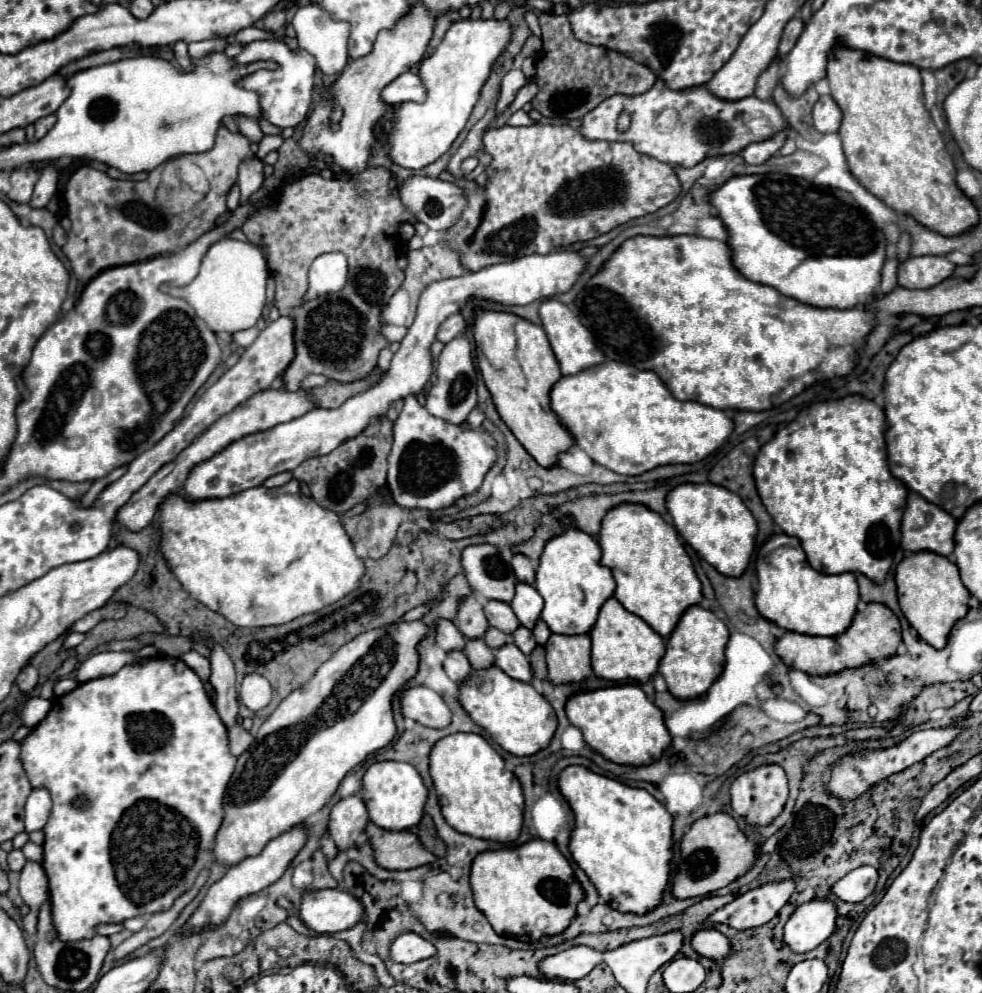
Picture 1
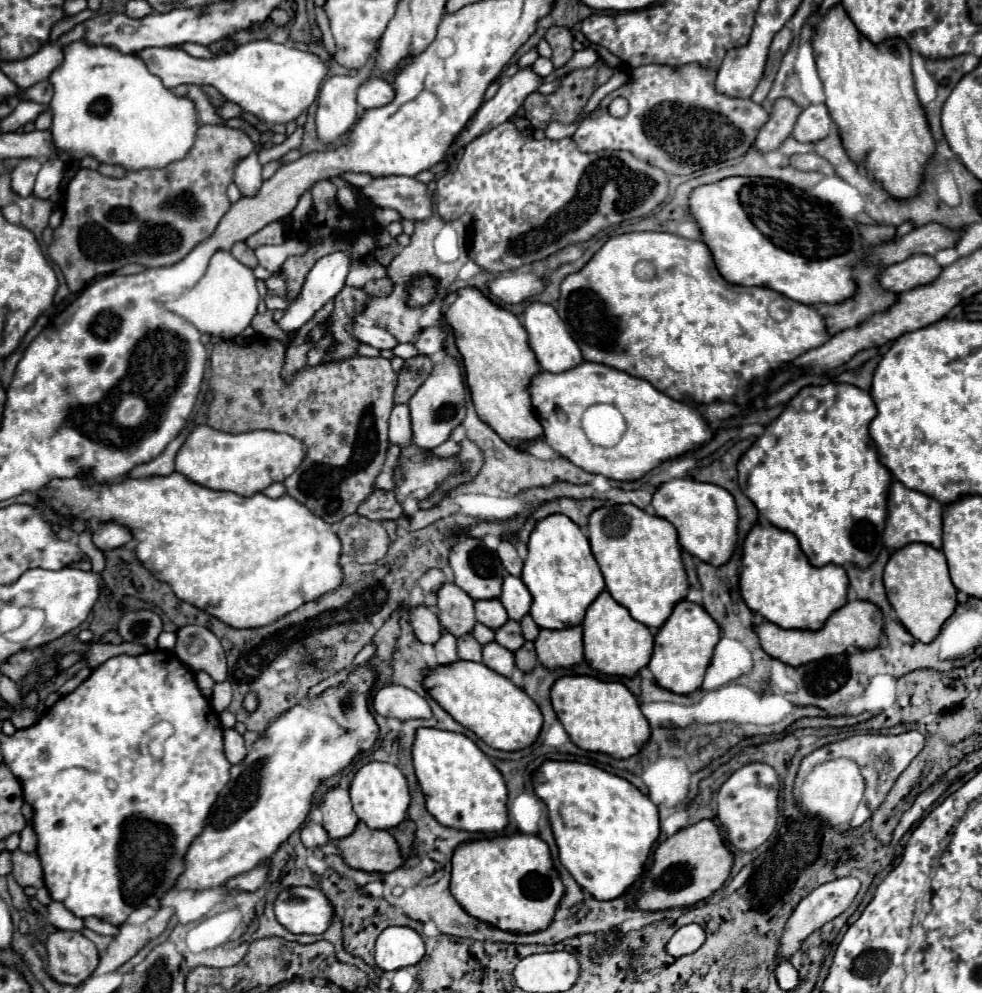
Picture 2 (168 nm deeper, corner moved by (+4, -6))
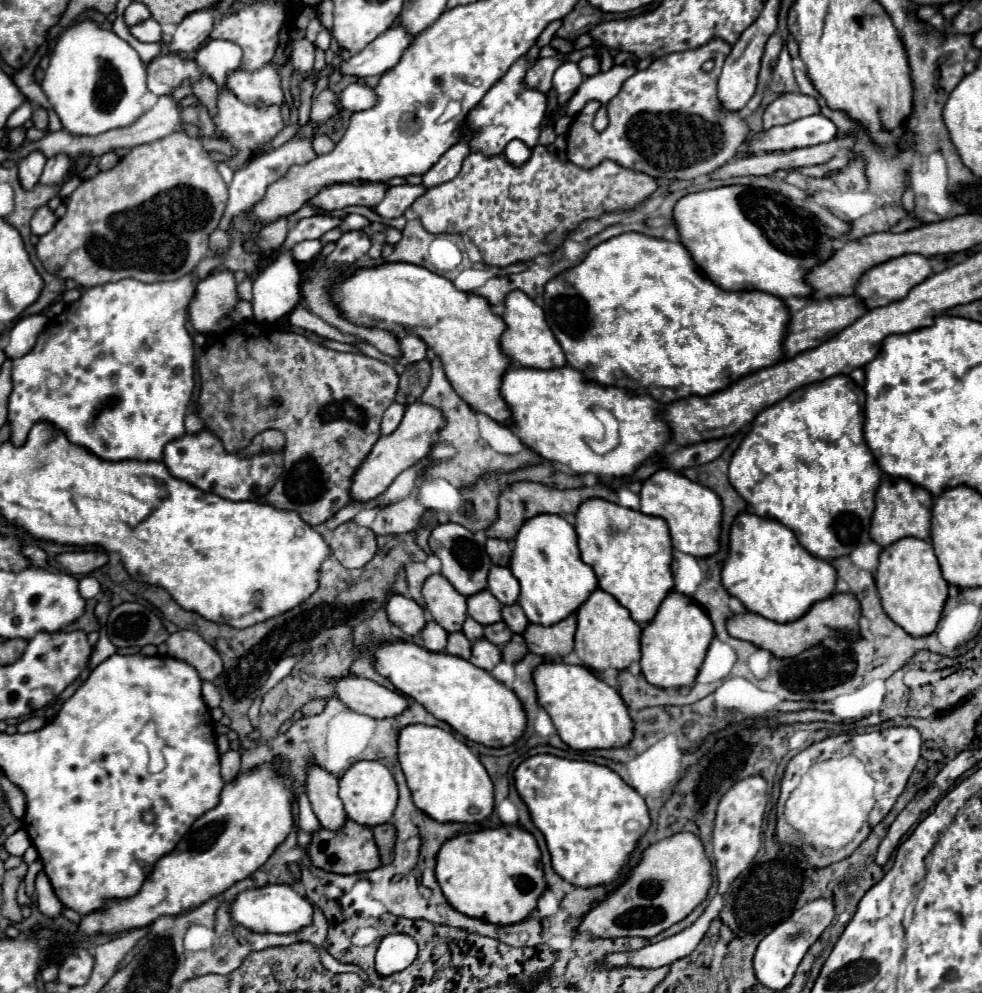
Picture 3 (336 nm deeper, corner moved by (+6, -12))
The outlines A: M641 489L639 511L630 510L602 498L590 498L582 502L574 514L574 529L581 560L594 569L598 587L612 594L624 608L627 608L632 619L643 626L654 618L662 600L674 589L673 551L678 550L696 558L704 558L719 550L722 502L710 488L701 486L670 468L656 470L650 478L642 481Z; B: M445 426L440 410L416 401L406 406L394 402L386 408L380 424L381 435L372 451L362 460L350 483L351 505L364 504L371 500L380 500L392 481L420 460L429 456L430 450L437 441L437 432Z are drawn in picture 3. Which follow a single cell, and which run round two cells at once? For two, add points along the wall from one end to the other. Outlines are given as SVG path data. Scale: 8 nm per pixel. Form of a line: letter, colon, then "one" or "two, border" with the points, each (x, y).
A: two, border (639, 511), (661, 517), (667, 523), (671, 548), (673, 550)
B: two, border (407, 406), (399, 424), (389, 433), (381, 435)

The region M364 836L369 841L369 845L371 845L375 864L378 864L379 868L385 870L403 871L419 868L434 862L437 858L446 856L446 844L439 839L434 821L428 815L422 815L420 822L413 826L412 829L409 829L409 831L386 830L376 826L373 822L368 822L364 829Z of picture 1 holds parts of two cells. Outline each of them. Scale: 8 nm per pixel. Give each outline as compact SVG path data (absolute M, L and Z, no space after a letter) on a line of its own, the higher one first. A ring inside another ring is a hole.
M422 815L420 822L409 829L409 832L418 836L422 846L428 850L434 856L441 858L446 856L446 844L439 839L439 834L436 831L434 821L430 816Z
M368 822L364 836L371 845L373 860L385 870L410 870L434 862L438 857L422 846L407 830L391 831Z

